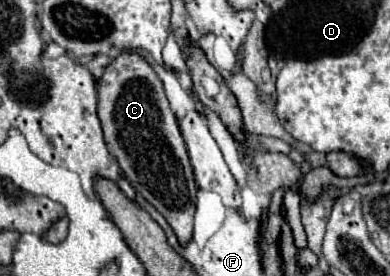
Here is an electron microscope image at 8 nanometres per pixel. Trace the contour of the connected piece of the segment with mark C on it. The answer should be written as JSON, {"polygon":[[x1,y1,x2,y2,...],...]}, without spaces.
{"polygon":[[120,53,104,71,98,87,98,117,104,129,104,139,108,145,110,155,118,161,124,177,130,181,130,185,140,193,150,205,156,207,158,213,164,215,164,219,174,229,178,241,182,247,188,245,192,239,192,219,196,209,196,191,198,185,194,181,194,167,190,163,186,141,180,139,180,129,176,123,176,117,170,109,170,103,164,95,164,87,160,77,154,73,154,69,136,53]]}

